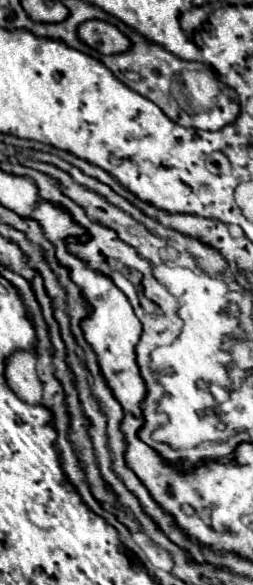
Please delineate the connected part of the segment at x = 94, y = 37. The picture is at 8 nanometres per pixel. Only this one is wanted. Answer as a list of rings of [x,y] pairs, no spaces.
[[[88,20],[78,28],[78,36],[100,54],[122,54],[128,50],[128,36],[124,36],[114,24],[102,20]]]

